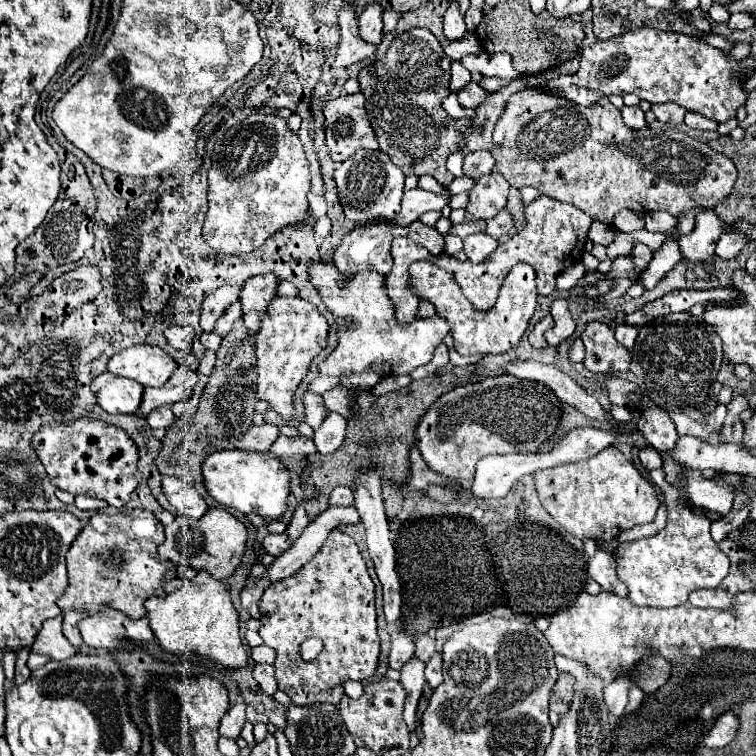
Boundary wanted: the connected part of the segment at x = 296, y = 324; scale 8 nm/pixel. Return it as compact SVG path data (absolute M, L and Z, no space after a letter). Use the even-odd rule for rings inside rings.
M277 296L269 308L267 316L261 320L261 328L255 338L257 348L257 396L259 400L267 400L273 410L277 410L283 418L291 418L295 414L291 398L299 382L309 370L311 360L325 348L327 344L329 324L317 312L317 308L303 298L285 298Z

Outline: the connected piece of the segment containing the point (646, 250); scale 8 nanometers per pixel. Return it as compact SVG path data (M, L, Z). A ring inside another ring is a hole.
M637 244L637 246L633 248L631 256L635 258L635 268L637 268L639 272L643 272L643 270L647 268L649 260L651 260L651 248L645 246L645 244Z

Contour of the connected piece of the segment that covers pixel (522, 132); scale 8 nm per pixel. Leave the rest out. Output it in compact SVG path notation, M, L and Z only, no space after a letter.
M533 86L513 94L507 100L507 108L493 130L491 154L495 158L493 172L503 174L511 186L533 186L549 198L579 206L591 214L593 220L603 224L611 224L615 214L621 210L633 210L639 214L647 214L647 210L665 210L671 216L677 216L683 210L691 210L691 206L715 208L715 204L729 196L737 180L735 164L727 156L715 152L709 144L703 144L689 134L671 128L627 128L621 120L621 112L609 102L607 96L601 96L599 102L583 108L575 106L575 102L567 102L567 98L543 94L543 90L535 90Z

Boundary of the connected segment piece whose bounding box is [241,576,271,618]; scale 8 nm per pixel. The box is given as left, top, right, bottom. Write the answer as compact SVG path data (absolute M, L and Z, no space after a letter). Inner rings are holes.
M249 576L247 578L247 586L241 590L241 606L253 616L253 618L259 618L261 612L259 612L259 602L261 602L261 596L263 596L263 590L269 588L271 582L267 578L255 578L255 576Z

